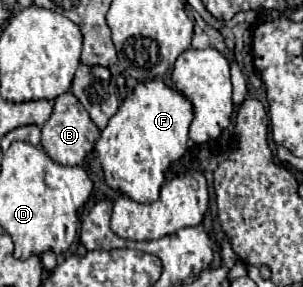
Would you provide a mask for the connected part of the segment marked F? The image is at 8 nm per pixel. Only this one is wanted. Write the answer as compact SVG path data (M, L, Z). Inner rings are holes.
M159 77L137 83L121 103L119 111L111 117L109 125L101 131L95 145L107 185L139 203L157 201L165 169L187 151L191 121L193 105L173 85Z

